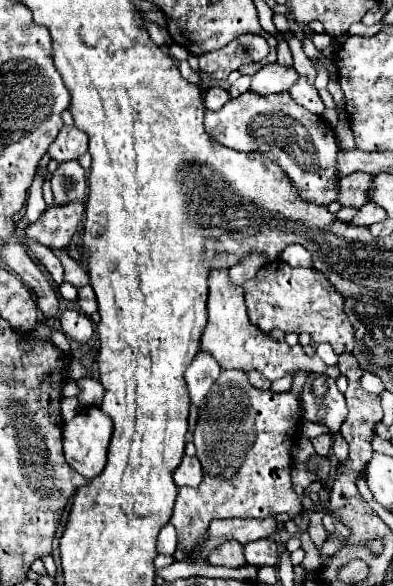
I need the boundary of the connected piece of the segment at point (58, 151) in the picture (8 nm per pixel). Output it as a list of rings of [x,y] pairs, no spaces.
[[[65,125],[59,131],[55,143],[49,147],[49,155],[57,163],[79,159],[83,153],[87,153],[87,135],[75,125]]]

